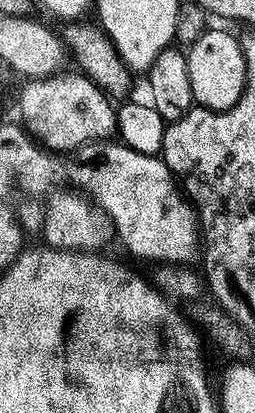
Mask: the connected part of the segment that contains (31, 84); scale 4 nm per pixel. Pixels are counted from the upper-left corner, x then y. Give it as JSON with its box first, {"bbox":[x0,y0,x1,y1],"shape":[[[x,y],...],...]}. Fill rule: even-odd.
{"bbox":[19,71,117,155],"shape":[[[79,71],[68,72],[29,80],[20,93],[19,120],[23,128],[41,146],[57,155],[71,154],[68,152],[79,145],[80,149],[103,142],[117,132],[117,110],[113,102],[89,77]]]}

